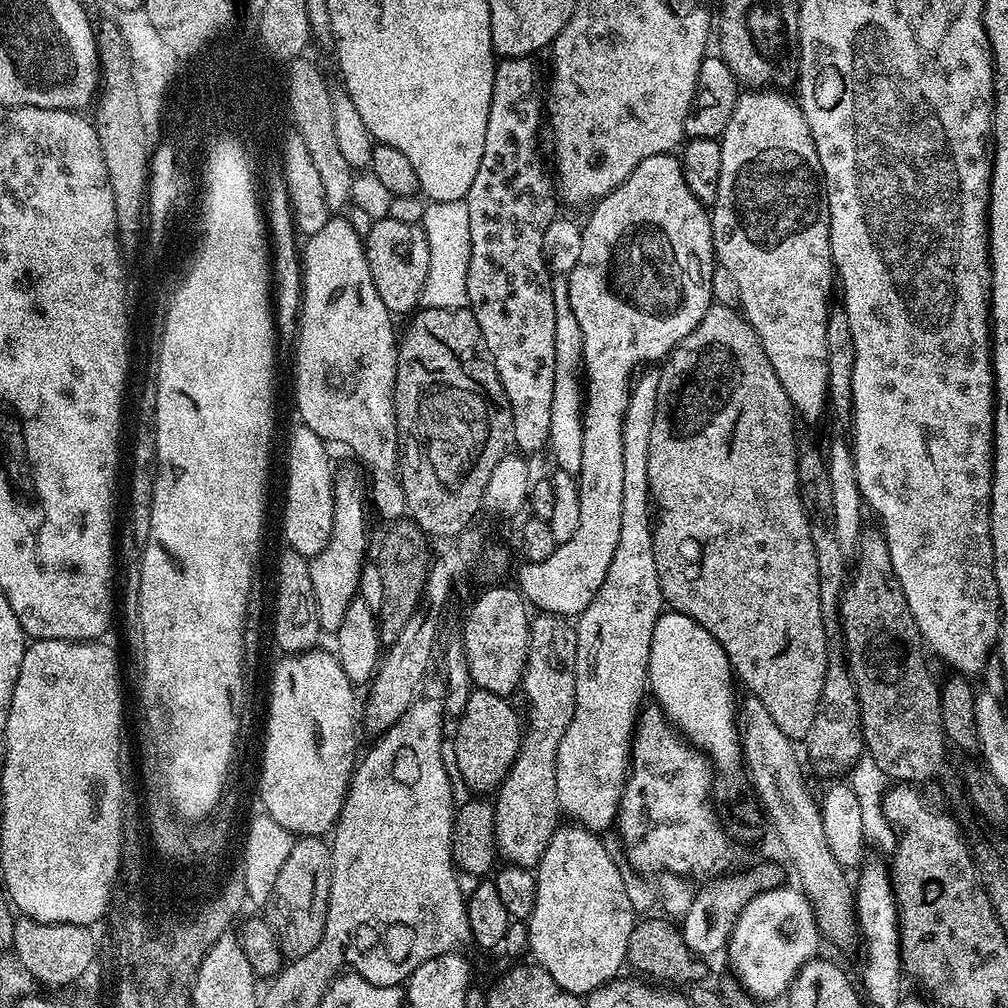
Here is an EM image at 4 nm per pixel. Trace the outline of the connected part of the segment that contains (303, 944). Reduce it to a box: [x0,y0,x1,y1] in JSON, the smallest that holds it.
[272,836,332,957]

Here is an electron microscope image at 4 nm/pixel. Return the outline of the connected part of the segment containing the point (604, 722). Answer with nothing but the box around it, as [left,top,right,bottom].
[556,366,665,834]

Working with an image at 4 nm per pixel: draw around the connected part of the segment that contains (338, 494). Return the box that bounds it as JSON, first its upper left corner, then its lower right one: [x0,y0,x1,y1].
[310,468,368,634]

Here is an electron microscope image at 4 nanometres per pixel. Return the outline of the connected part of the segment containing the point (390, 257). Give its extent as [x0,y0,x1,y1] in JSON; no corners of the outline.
[363,218,430,314]

